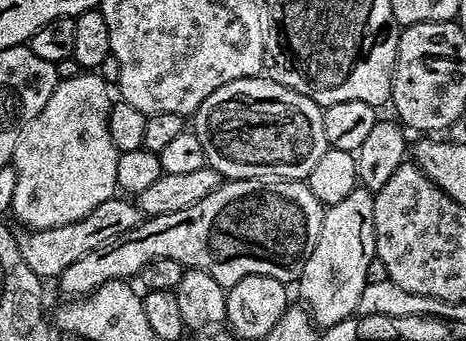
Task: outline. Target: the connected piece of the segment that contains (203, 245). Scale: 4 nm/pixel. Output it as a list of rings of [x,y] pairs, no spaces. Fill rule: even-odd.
[[[230,179],[222,181],[219,186],[203,201],[195,201],[187,209],[179,209],[179,213],[167,213],[146,218],[135,229],[127,233],[119,233],[111,241],[91,249],[91,253],[83,253],[75,265],[67,265],[59,276],[61,291],[69,299],[79,299],[89,295],[99,285],[112,279],[132,280],[140,276],[143,265],[156,259],[171,257],[171,261],[179,261],[186,269],[194,267],[203,269],[203,273],[211,273],[215,281],[223,288],[231,288],[235,281],[243,281],[243,277],[262,275],[275,277],[280,283],[289,285],[300,276],[303,265],[307,265],[307,257],[311,257],[311,249],[315,249],[315,241],[319,241],[319,229],[323,225],[325,207],[311,193],[308,182],[299,179]]]

